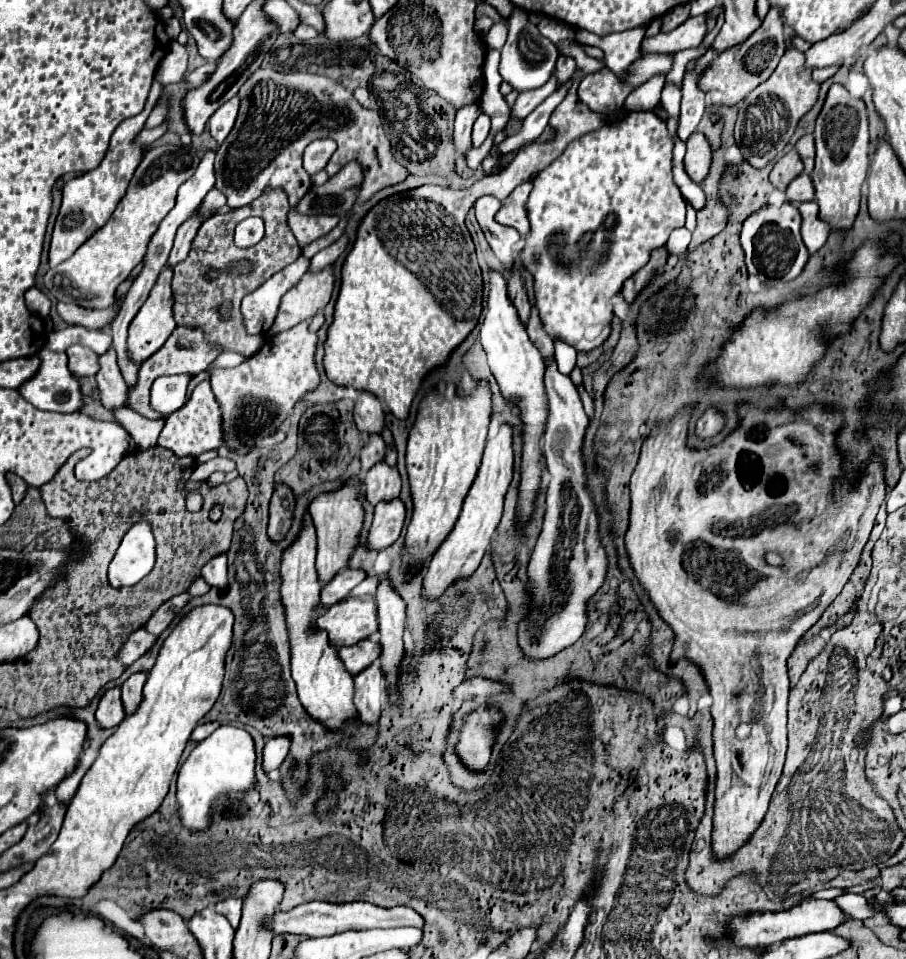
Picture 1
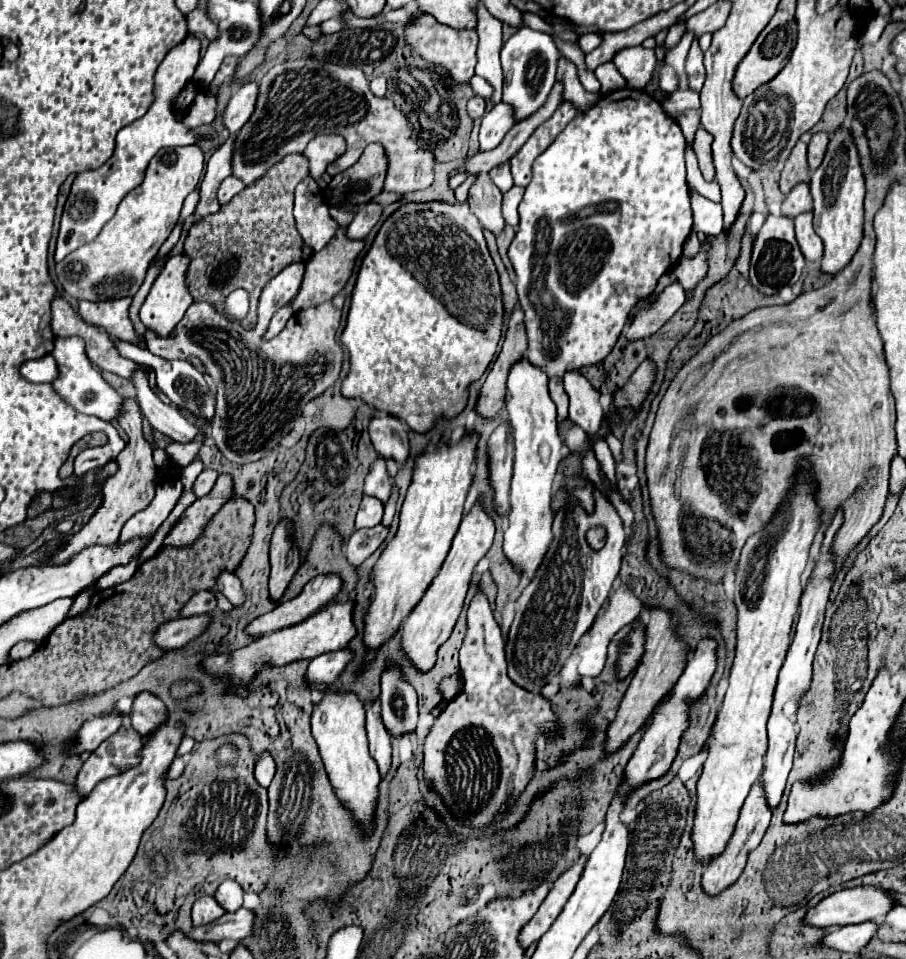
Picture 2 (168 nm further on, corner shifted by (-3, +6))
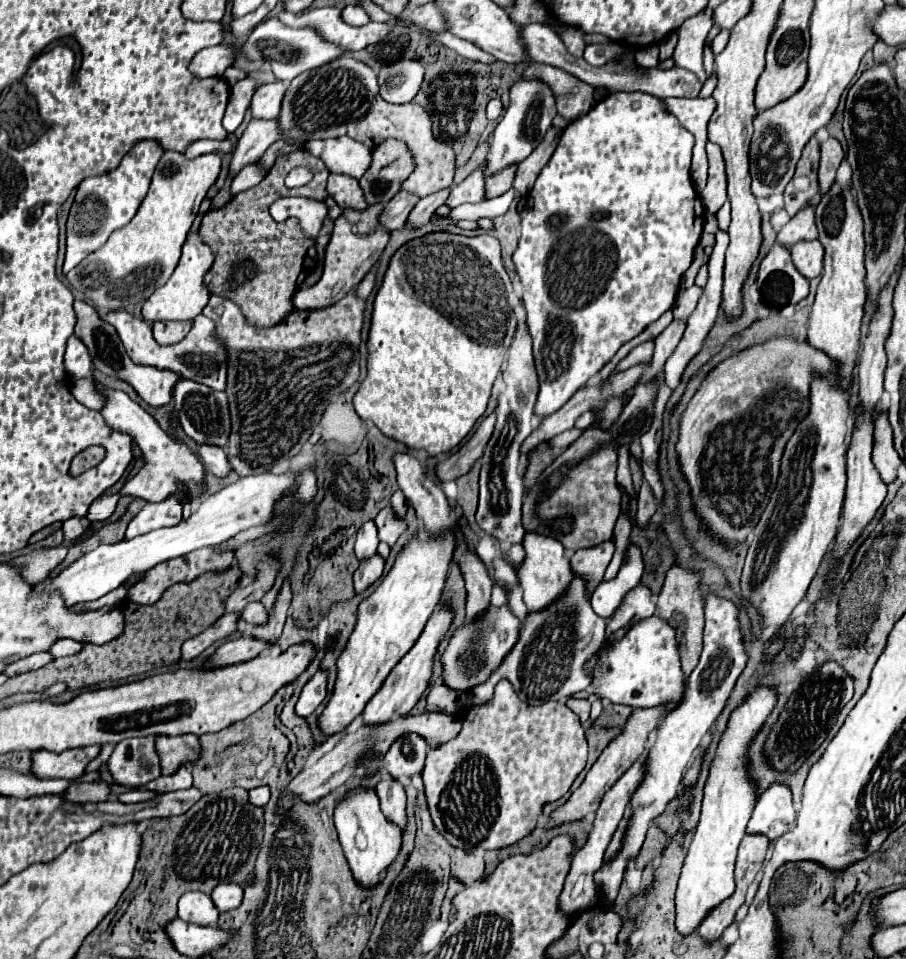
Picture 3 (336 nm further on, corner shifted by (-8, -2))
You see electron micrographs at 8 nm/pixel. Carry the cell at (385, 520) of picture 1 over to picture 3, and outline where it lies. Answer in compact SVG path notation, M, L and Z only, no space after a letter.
M376 554L372 556L368 562L362 562L358 566L358 570L354 572L354 588L356 588L356 594L362 594L366 592L374 582L380 580L384 572L384 560Z

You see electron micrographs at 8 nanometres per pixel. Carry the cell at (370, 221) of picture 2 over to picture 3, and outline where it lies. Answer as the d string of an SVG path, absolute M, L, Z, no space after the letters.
M400 190L384 208L382 216L380 216L380 224L388 230L398 230L404 226L408 214L412 212L412 208L416 206L420 198L414 196L412 192L406 192L406 190Z

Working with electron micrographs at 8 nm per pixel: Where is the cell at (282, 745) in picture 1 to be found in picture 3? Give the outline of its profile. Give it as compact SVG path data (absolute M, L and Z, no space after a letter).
M258 786L258 788L254 788L254 790L250 790L248 792L248 800L250 800L250 804L254 804L254 806L266 806L266 802L270 800L270 788L266 788L266 786Z

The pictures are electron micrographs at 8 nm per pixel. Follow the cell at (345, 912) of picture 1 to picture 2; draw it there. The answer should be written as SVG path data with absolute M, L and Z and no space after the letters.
M239 908L237 912L227 912L219 920L199 926L193 930L193 938L201 942L223 942L223 940L243 940L253 936L255 912L249 908Z

